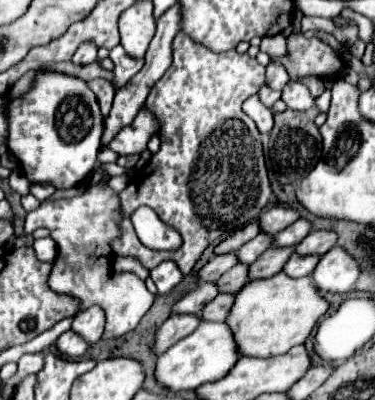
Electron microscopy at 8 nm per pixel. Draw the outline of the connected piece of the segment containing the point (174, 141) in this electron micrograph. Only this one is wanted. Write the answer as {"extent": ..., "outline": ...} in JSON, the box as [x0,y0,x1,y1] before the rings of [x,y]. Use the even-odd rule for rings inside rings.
{"extent":[112,33,272,275],"outline":[[[178,33],[178,35],[176,35],[176,39],[174,39],[174,43],[172,43],[172,49],[174,49],[174,61],[172,61],[172,65],[170,65],[170,69],[166,71],[166,75],[162,75],[162,79],[158,79],[158,83],[152,87],[152,91],[150,91],[150,95],[148,95],[148,99],[146,99],[146,107],[148,107],[148,109],[156,115],[156,119],[162,123],[162,127],[160,127],[160,141],[162,141],[162,145],[160,145],[160,151],[158,151],[156,155],[152,155],[152,159],[150,159],[140,171],[136,171],[136,173],[132,175],[128,187],[120,193],[120,203],[122,203],[122,213],[124,213],[124,219],[122,219],[122,223],[120,223],[122,237],[112,243],[112,251],[114,251],[116,255],[132,255],[132,257],[138,257],[146,269],[154,269],[158,263],[170,259],[170,261],[174,261],[174,263],[180,267],[180,271],[182,271],[184,275],[188,275],[190,269],[194,267],[194,263],[198,261],[198,257],[202,255],[202,251],[204,251],[210,243],[214,243],[216,239],[226,237],[228,233],[236,231],[236,221],[242,221],[242,225],[246,225],[248,221],[258,219],[260,213],[262,213],[262,209],[264,209],[264,205],[268,203],[270,193],[272,193],[272,191],[270,191],[268,173],[266,173],[266,165],[264,165],[264,151],[262,151],[260,131],[258,131],[258,127],[252,123],[252,119],[242,111],[242,103],[244,103],[250,95],[256,95],[256,93],[260,91],[260,87],[262,87],[262,83],[264,83],[264,67],[262,67],[256,59],[248,57],[246,53],[240,55],[240,53],[236,53],[234,49],[232,49],[232,51],[224,51],[224,53],[214,53],[214,51],[202,47],[200,43],[194,43],[186,33]],[[140,205],[152,207],[164,223],[168,223],[168,225],[172,225],[176,231],[180,231],[180,235],[184,237],[184,245],[182,245],[178,251],[152,251],[152,249],[148,249],[148,247],[144,247],[144,245],[140,243],[140,239],[136,237],[136,231],[134,231],[134,227],[132,227],[132,221],[130,221],[130,215],[132,215]]]}

